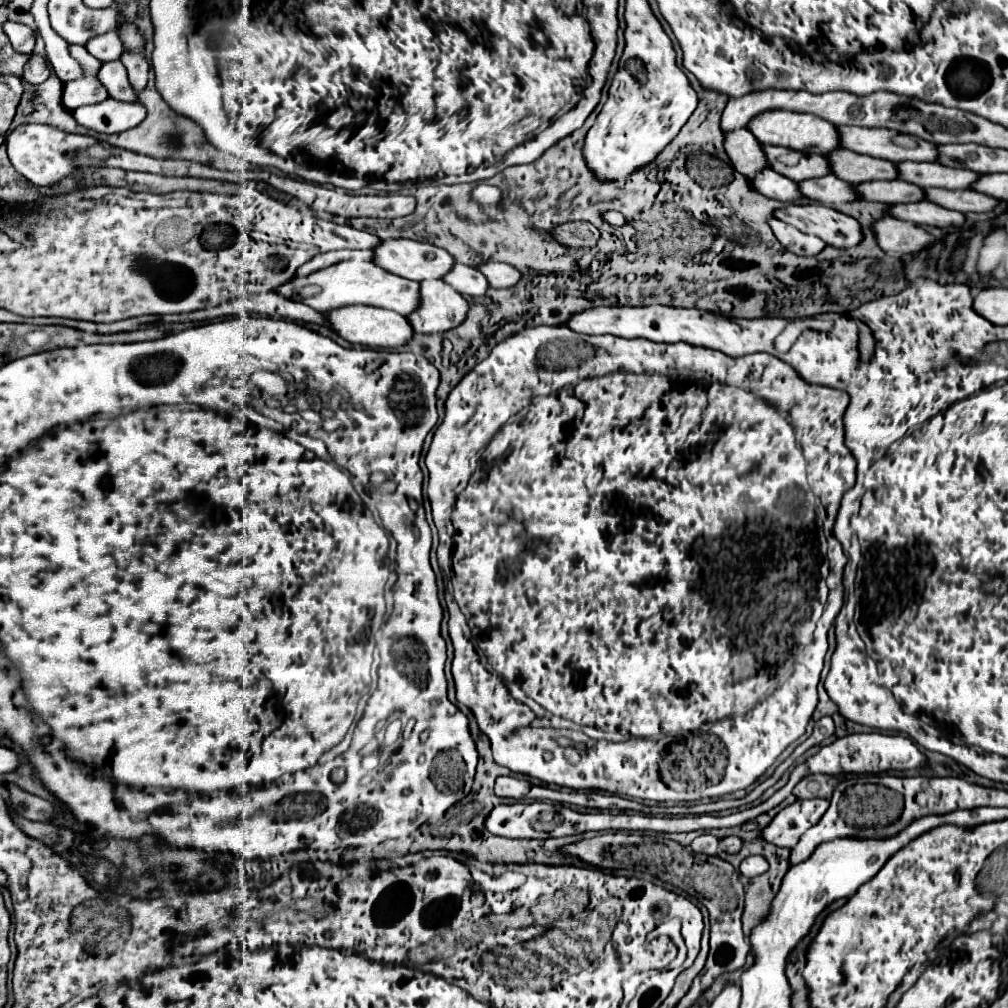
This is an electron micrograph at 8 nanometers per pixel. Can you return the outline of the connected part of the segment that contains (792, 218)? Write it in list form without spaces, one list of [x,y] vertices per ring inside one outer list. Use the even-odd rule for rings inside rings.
[[[789,204],[773,212],[781,222],[793,224],[805,234],[819,236],[825,244],[837,248],[849,248],[861,242],[859,222],[851,216],[845,216],[829,206],[821,204]]]

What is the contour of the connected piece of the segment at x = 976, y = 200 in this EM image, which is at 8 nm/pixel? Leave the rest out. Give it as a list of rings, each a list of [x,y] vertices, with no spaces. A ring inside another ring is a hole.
[[[925,188],[923,190],[925,200],[947,208],[947,210],[959,210],[963,214],[967,212],[989,212],[995,208],[997,200],[989,198],[987,194],[975,192],[975,190],[943,190],[943,188]]]

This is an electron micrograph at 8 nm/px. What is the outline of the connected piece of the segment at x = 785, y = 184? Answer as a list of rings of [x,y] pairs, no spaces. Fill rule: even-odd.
[[[763,170],[755,178],[751,178],[751,186],[763,196],[781,202],[793,202],[801,198],[801,194],[797,194],[797,184],[773,170]]]

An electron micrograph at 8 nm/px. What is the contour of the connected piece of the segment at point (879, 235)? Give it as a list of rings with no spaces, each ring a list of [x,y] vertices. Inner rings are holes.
[[[879,218],[877,222],[873,222],[871,230],[875,234],[879,248],[897,258],[905,254],[915,254],[921,248],[927,248],[929,244],[937,242],[935,236],[923,232],[915,224],[895,218]]]

